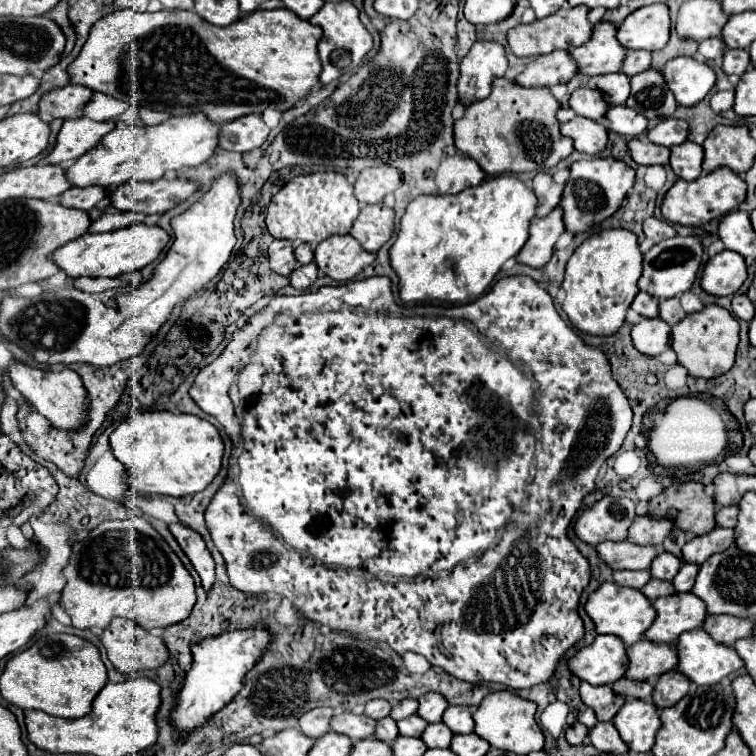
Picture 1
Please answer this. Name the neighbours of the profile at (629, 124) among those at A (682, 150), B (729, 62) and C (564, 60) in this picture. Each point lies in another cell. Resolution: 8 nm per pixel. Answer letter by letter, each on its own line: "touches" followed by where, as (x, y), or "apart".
A: apart
B: apart
C: apart

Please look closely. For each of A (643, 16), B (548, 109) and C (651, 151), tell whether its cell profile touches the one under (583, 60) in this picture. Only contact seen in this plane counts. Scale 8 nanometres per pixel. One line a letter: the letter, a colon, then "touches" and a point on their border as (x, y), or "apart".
A: touches (619, 41)
B: apart
C: apart

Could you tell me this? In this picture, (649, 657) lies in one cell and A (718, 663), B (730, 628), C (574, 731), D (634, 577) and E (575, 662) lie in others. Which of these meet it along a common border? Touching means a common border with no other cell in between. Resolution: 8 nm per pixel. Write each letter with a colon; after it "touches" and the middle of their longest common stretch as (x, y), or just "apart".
A: touches (676, 655)
B: apart
C: apart
D: apart
E: touches (627, 661)

